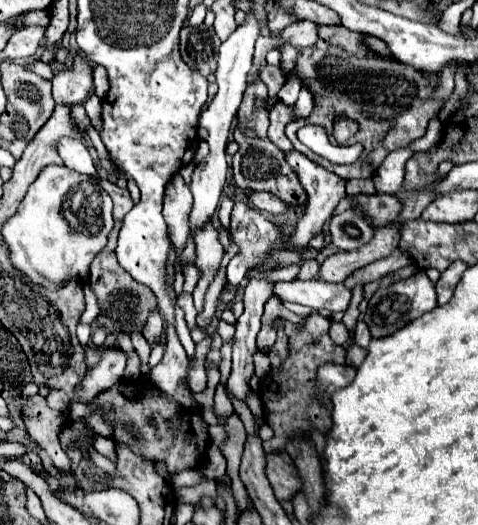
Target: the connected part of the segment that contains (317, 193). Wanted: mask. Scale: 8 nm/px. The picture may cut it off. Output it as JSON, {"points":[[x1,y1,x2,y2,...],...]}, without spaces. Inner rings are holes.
{"points":[[292,150,292,152,286,152,286,162,298,172,300,176,300,182,304,186,304,190,308,192,308,204,306,204,306,210,304,214,298,218,298,224,296,224,296,230,292,234,286,236,286,242,284,242,284,248,286,250,304,250,310,242,312,236,320,234,322,232,322,226,324,222,332,216,332,210,336,208,336,204,346,196,346,182,342,182,342,178,338,178,336,174,328,172,328,170,322,170,322,166,314,164,312,160,304,158,304,154,300,154,298,150]]}

